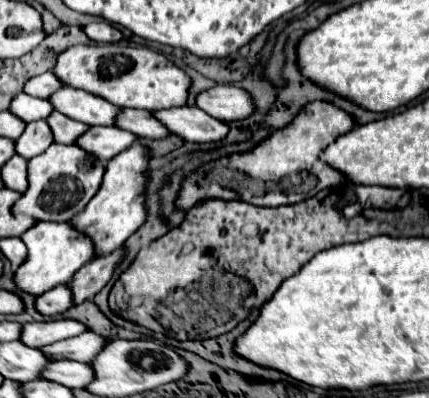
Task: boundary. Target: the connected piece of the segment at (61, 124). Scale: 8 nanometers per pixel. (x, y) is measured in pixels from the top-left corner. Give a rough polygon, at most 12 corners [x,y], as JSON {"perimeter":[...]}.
{"perimeter":[[52,112],[46,122],[56,144],[74,144],[86,124]]}

